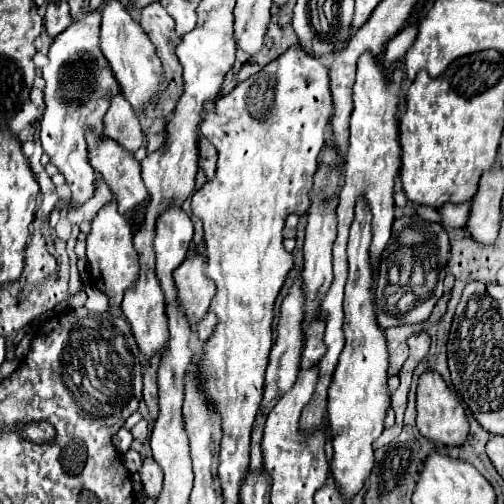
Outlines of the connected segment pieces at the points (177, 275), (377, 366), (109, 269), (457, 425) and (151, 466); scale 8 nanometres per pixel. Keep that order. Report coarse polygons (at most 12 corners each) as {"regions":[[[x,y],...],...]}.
{"regions":[[[204,256],[186,258],[172,276],[190,328],[216,294]],[[370,210],[350,228],[346,346],[328,388],[330,476],[356,496],[390,406],[368,258]],[[116,202],[92,220],[92,286],[118,310],[140,264]],[[436,372],[420,376],[420,434],[462,446],[468,418]],[[152,458],[140,468],[146,498],[160,496],[162,470]]]}

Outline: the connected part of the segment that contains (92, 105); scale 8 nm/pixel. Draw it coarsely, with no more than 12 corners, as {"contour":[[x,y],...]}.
{"contour":[[100,10],[56,36],[48,64],[44,154],[72,208],[96,190],[86,134],[118,82],[98,48]]}

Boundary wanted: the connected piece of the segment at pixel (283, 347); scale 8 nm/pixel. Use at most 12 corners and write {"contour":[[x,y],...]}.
{"contour":[[302,280],[282,302],[258,410],[250,470],[260,472],[260,440],[268,412],[296,382],[302,338]]}

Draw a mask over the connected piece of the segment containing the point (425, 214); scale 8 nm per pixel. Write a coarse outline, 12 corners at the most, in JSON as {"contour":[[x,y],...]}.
{"contour":[[415,205],[417,215],[429,222],[441,223],[438,210]]}

